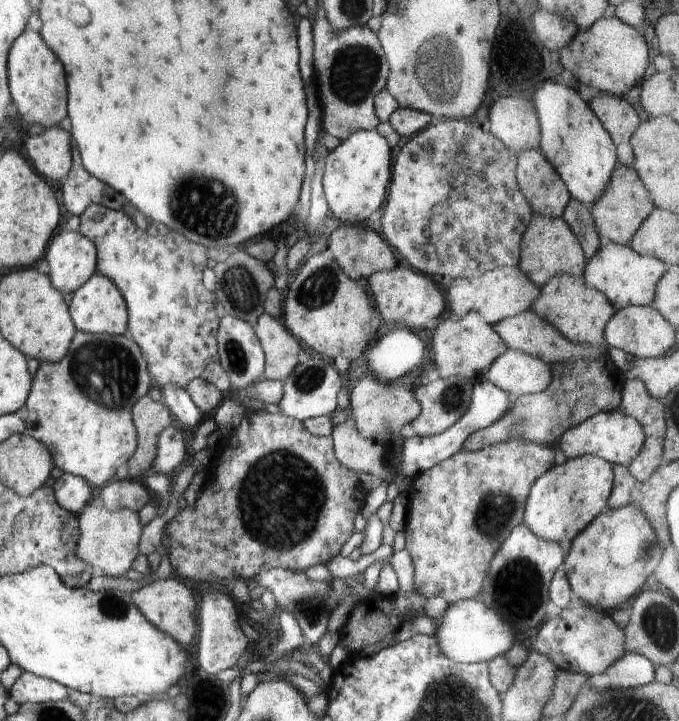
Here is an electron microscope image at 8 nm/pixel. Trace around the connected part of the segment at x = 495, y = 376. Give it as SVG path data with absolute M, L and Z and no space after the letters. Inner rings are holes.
M507 348L492 363L486 378L514 398L536 394L550 386L550 365L529 353Z

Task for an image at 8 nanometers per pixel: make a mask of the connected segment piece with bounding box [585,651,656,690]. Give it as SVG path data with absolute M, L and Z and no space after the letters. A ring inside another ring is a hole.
M625 651L624 656L618 662L614 662L614 666L610 666L606 672L588 677L585 686L598 690L612 690L612 688L624 690L644 686L655 680L655 668L648 658Z

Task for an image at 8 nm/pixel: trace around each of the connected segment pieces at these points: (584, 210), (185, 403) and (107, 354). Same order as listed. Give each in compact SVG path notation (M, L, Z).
M570 197L562 217L570 226L570 230L574 232L576 240L580 242L586 259L592 258L603 241L597 233L590 205L582 204L576 198Z
M164 384L161 387L162 402L171 412L171 416L178 420L178 424L186 426L198 426L205 416L198 410L187 390L174 386L174 384Z
M76 329L66 356L58 364L41 362L26 401L25 429L23 434L38 440L52 455L54 466L65 473L78 475L90 485L99 488L106 485L116 470L127 464L138 448L137 430L132 424L130 410L146 395L154 380L144 362L140 348L126 336L112 336L106 333L85 333Z

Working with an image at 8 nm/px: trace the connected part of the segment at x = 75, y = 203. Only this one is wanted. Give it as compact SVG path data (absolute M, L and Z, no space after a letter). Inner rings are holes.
M72 142L72 168L68 173L68 178L62 181L62 198L72 216L82 216L82 212L90 204L99 204L106 208L125 212L130 215L126 208L127 199L108 184L98 180L84 168L81 156L78 156L78 148Z

